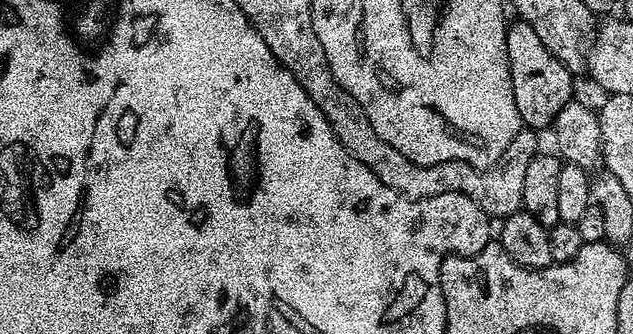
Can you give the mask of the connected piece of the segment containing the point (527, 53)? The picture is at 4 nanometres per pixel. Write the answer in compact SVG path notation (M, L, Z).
M514 20L506 27L506 43L508 44L508 64L512 72L512 92L516 96L516 108L522 117L523 127L535 132L542 132L542 129L553 127L555 116L565 108L575 97L574 82L575 75L570 69L536 36L532 24L521 20Z

